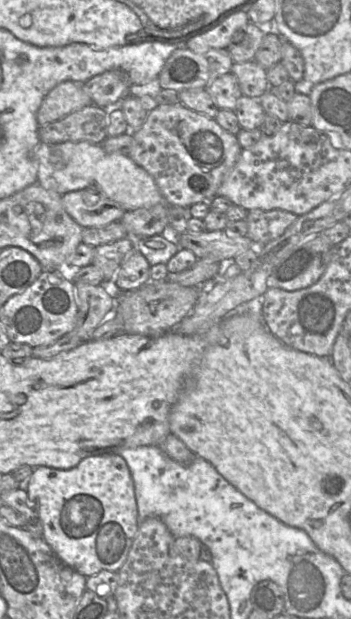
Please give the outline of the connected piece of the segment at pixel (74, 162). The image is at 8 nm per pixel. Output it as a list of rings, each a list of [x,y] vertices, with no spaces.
[[[40,142],[35,151],[38,160],[37,183],[59,195],[92,189],[118,203],[125,211],[151,208],[164,203],[152,176],[127,155],[108,153],[100,144],[90,142]]]

